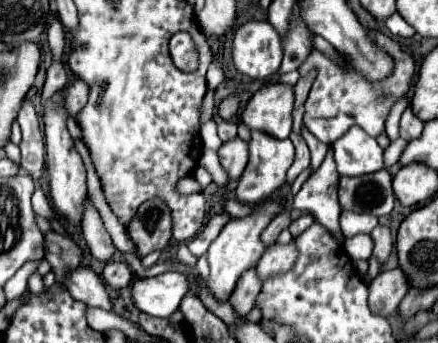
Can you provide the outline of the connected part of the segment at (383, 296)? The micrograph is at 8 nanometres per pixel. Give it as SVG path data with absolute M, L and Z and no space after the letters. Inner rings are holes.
M400 269L382 271L372 283L369 284L368 305L372 313L388 317L398 309L398 303L408 293L408 281L404 279ZM378 303L384 303L384 309L376 309Z

